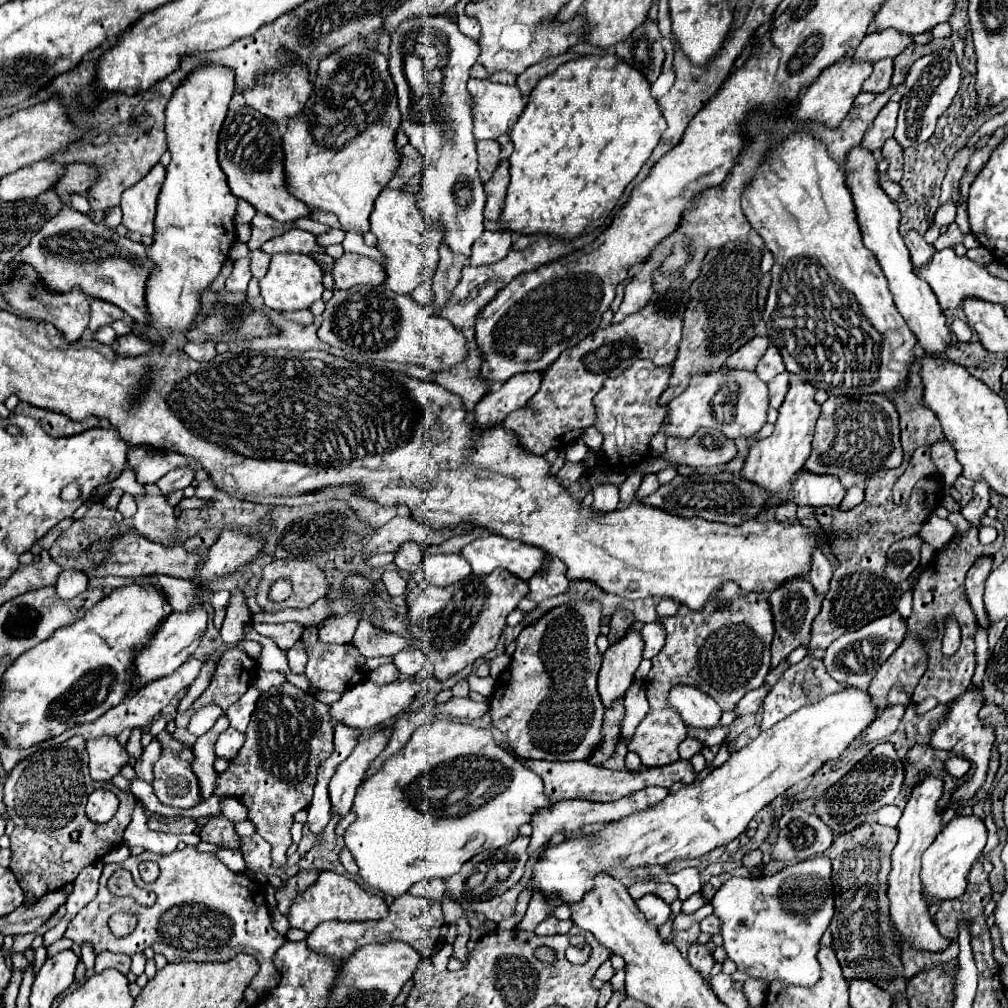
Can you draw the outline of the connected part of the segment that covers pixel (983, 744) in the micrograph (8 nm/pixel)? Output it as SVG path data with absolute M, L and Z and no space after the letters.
M966 691L962 697L958 697L952 705L950 705L950 711L948 711L948 717L946 721L932 733L932 741L930 745L934 749L942 749L942 751L950 751L958 757L964 757L968 759L970 763L976 765L976 771L974 775L958 785L952 795L950 795L950 805L954 803L960 803L960 801L970 801L976 791L982 787L982 783L986 781L986 771L988 771L988 759L990 759L990 749L992 749L992 743L994 743L994 731L990 727L986 727L980 719L978 719L978 711L982 707L982 695L976 693L976 691Z

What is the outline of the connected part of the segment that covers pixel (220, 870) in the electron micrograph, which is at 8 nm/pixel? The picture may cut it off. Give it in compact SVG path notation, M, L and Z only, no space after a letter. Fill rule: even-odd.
M186 847L170 855L144 851L140 857L128 857L122 863L104 865L98 895L68 923L64 937L72 939L78 945L90 941L96 953L112 951L134 955L150 947L154 949L154 953L162 953L168 963L224 963L238 953L248 953L260 963L258 975L248 985L250 989L266 993L272 991L280 981L280 973L272 965L272 955L284 943L284 935L276 933L272 927L272 919L264 899L264 887L244 873L230 871L216 855L200 853L194 847ZM142 861L156 861L160 865L160 875L150 885L142 883L140 879L138 865ZM122 867L132 871L134 883L138 887L150 889L158 895L152 907L142 907L132 897L116 897L108 891L108 877ZM112 913L134 915L138 919L136 929L130 935L116 937L108 927L108 919L112 917Z

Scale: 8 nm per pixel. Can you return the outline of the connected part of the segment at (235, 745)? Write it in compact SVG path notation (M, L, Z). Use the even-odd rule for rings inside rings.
M228 727L216 741L216 755L224 757L224 759L232 759L232 757L236 757L236 753L240 751L242 745L244 745L244 733Z

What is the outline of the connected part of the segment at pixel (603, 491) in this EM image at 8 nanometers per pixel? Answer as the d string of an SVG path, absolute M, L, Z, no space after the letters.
M600 485L594 489L594 513L612 513L618 507L618 487L616 485Z

